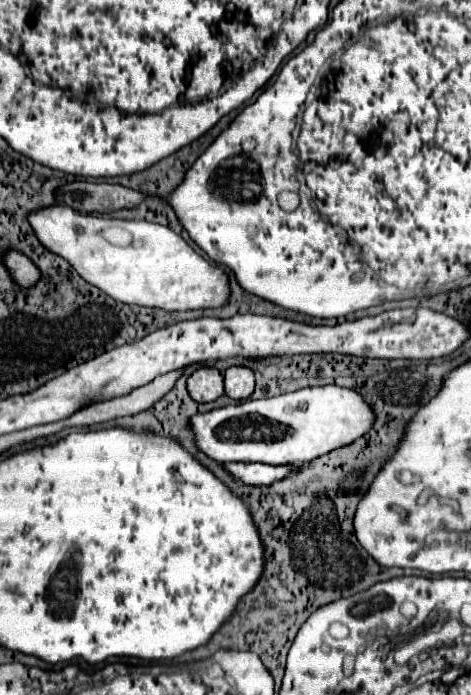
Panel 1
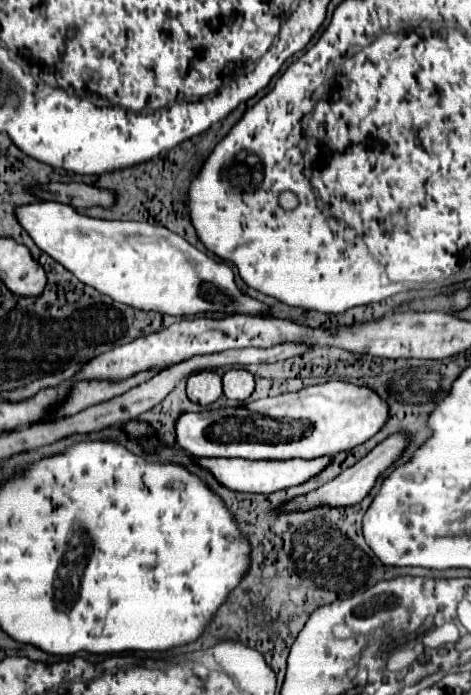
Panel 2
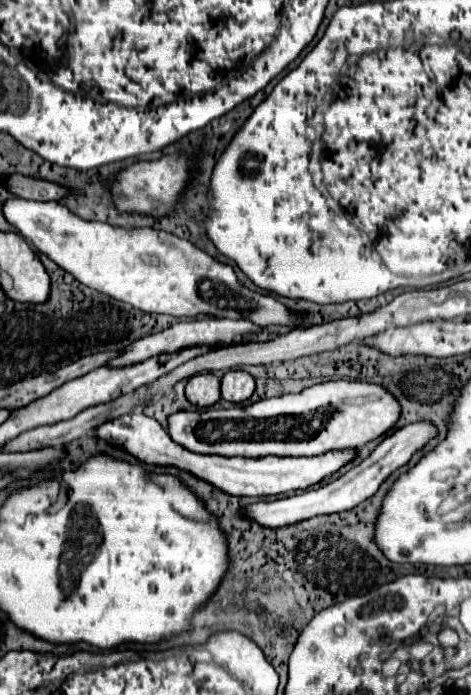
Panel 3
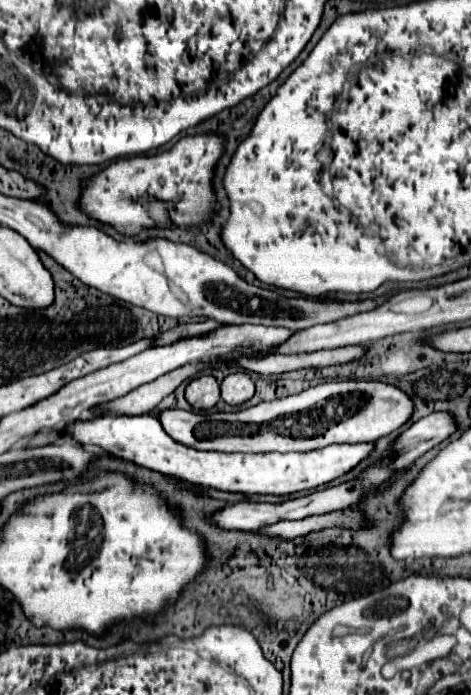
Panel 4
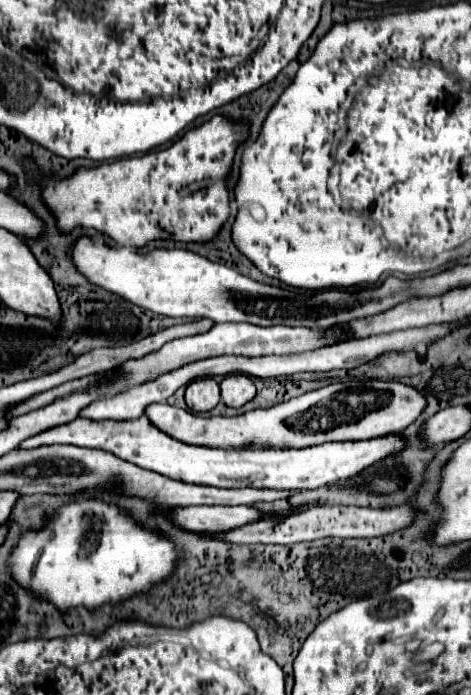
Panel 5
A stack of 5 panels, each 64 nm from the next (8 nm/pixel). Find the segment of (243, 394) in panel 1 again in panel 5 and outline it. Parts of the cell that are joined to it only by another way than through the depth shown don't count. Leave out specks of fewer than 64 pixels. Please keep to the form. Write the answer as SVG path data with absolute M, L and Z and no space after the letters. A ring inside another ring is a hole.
M230 374L220 382L222 402L232 408L240 408L256 396L254 382L244 374Z

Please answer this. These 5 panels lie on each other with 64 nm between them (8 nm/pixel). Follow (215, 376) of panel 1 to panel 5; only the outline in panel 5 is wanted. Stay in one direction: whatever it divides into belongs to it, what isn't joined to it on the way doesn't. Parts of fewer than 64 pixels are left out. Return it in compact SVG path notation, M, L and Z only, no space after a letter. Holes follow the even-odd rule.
M196 378L186 388L186 406L192 412L210 412L220 402L220 388L212 378Z

